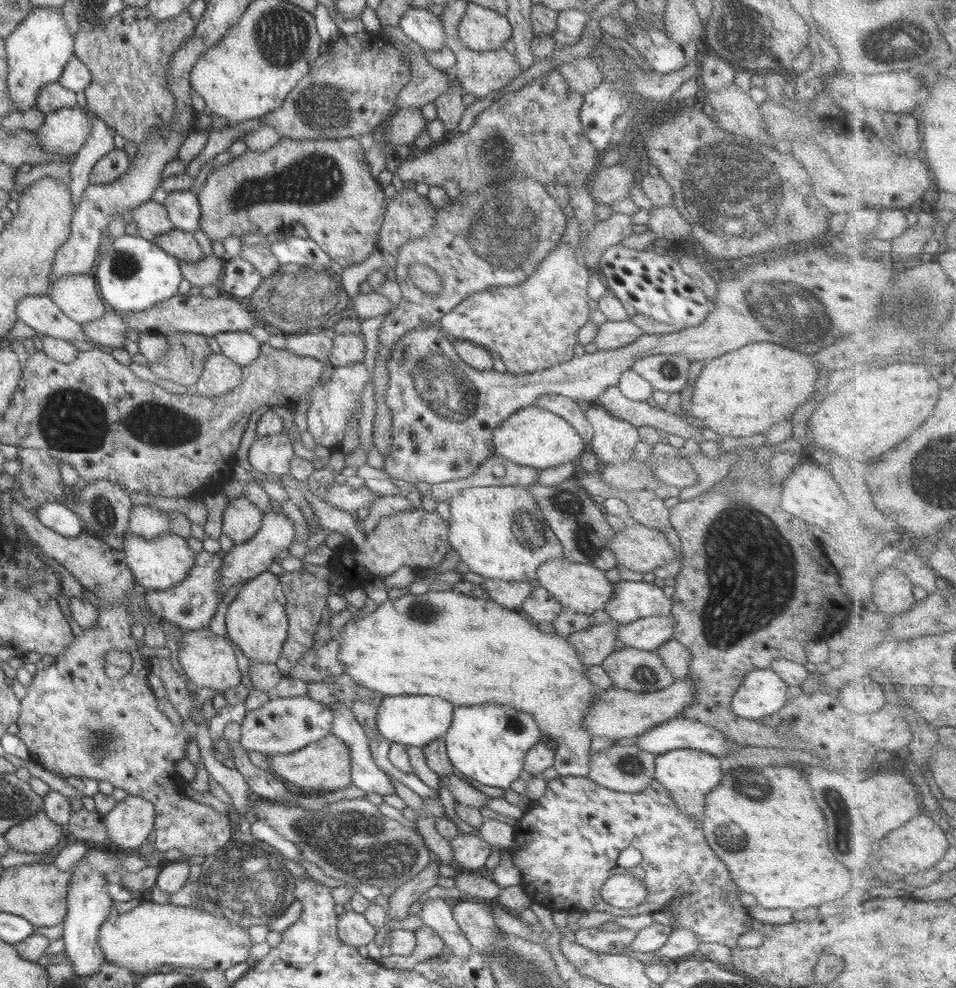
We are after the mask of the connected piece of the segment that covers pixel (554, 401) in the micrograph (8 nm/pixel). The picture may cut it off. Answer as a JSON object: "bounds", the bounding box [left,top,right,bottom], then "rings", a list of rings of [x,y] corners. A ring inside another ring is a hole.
{"bounds":[535,394,594,445],"rings":[[[545,394],[538,398],[535,405],[567,420],[578,435],[585,440],[586,445],[590,443],[594,436],[593,426],[585,417],[585,411],[582,410],[577,400],[560,394]]]}

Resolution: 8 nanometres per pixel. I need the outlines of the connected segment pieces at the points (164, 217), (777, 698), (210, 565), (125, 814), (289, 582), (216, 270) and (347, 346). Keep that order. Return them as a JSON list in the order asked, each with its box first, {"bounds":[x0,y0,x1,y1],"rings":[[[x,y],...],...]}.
[{"bounds":[132,199,174,243],"rings":[[[153,199],[134,207],[132,218],[132,221],[138,224],[137,235],[153,243],[158,234],[174,229],[174,223],[170,220],[166,207]]]},{"bounds":[732,668,788,721],"rings":[[[771,668],[749,670],[733,696],[732,710],[749,721],[774,716],[788,699],[788,686]]]},{"bounds":[145,549,223,631],"rings":[[[204,549],[198,552],[194,566],[188,571],[188,577],[182,583],[164,591],[147,590],[145,592],[147,608],[150,608],[151,612],[155,612],[163,620],[188,631],[198,631],[199,628],[208,627],[215,608],[223,598],[223,595],[218,593],[220,579],[222,579],[220,564],[222,564],[222,559],[214,553]]]},{"bounds":[103,795,155,850],"rings":[[[128,795],[103,816],[109,842],[122,850],[147,842],[155,827],[155,806],[140,796]]]},{"bounds":[275,568,330,672],"rings":[[[304,568],[295,572],[286,572],[280,575],[278,580],[280,580],[286,595],[285,611],[289,627],[287,641],[284,642],[280,658],[275,665],[281,672],[290,672],[302,654],[314,646],[313,634],[316,633],[318,623],[322,620],[322,612],[327,608],[326,597],[330,594],[330,587],[327,582],[318,580]]]},{"bounds":[179,254,225,286],"rings":[[[215,254],[208,255],[198,262],[186,262],[179,260],[179,267],[183,278],[190,282],[191,286],[210,286],[219,285],[223,275],[223,263],[225,259],[217,257]]]},{"bounds":[329,333,366,367],"rings":[[[336,333],[329,360],[333,367],[351,365],[365,357],[365,350],[366,341],[362,333]]]}]

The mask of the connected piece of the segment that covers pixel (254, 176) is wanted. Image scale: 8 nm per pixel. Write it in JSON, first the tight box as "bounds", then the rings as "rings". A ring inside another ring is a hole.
{"bounds":[196,137,387,267],"rings":[[[346,137],[342,139],[320,139],[320,140],[290,140],[289,138],[280,138],[280,140],[268,151],[258,152],[251,151],[249,148],[244,153],[236,158],[231,158],[228,163],[221,166],[219,169],[214,169],[207,176],[206,182],[196,190],[197,199],[201,208],[199,218],[199,227],[202,232],[206,232],[211,243],[220,241],[222,243],[230,236],[242,237],[246,233],[255,235],[268,235],[269,232],[278,231],[281,225],[293,226],[297,222],[302,224],[308,232],[311,240],[314,240],[324,252],[329,254],[332,260],[335,260],[340,266],[347,267],[353,264],[363,263],[374,252],[374,245],[379,239],[379,230],[384,222],[385,212],[387,209],[386,198],[382,191],[380,182],[372,176],[369,162],[365,157],[365,151],[360,147],[358,138]]]}

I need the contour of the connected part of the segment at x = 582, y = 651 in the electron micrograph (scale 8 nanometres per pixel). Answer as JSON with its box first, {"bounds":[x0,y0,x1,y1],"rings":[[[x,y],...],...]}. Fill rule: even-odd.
{"bounds":[567,618,622,666],"rings":[[[611,618],[610,622],[569,634],[567,640],[581,656],[585,666],[598,666],[610,653],[614,652],[618,625],[622,624]]]}

